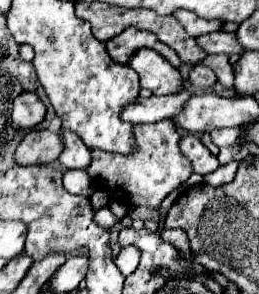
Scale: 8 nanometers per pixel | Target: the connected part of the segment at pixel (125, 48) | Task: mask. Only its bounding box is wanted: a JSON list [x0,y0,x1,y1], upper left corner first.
[105,29,181,69]

